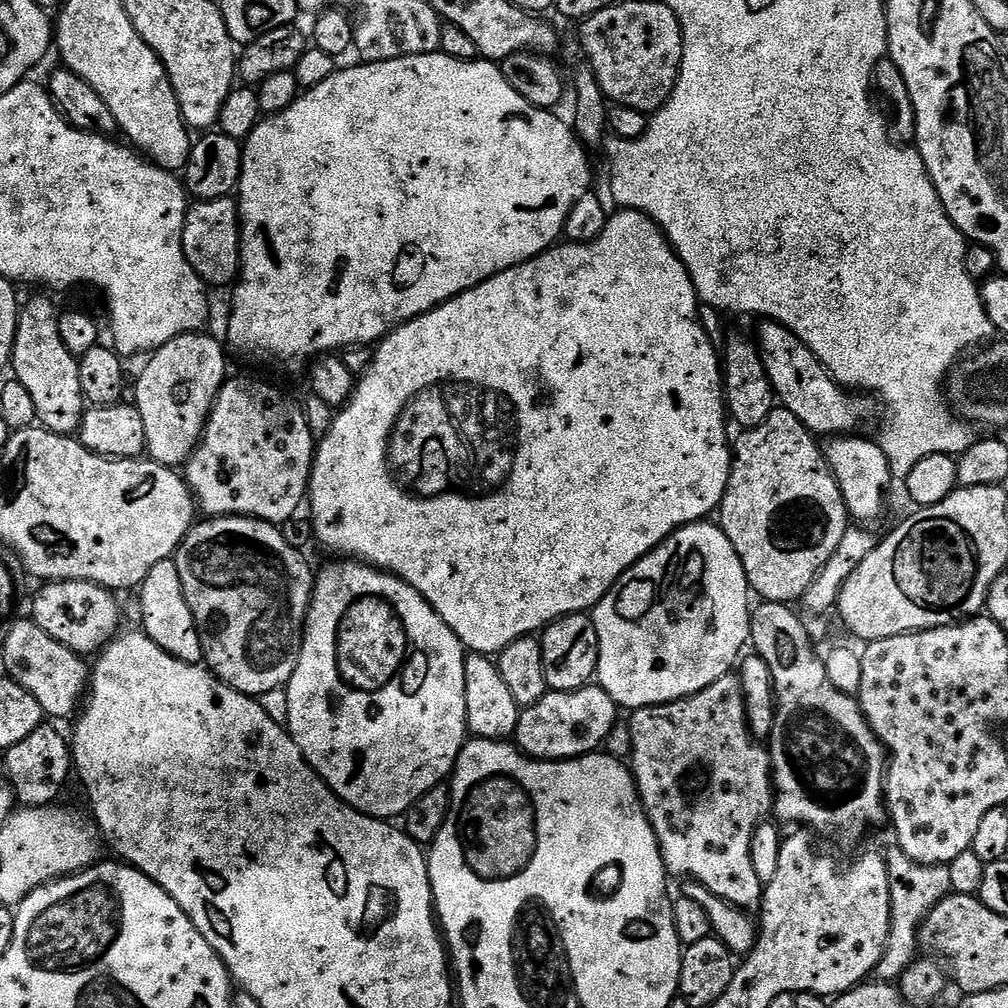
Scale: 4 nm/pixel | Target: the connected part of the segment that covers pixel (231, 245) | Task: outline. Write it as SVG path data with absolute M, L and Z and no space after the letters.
M232 196L193 203L184 219L182 250L186 254L186 262L190 262L205 285L227 289L240 275L239 203Z

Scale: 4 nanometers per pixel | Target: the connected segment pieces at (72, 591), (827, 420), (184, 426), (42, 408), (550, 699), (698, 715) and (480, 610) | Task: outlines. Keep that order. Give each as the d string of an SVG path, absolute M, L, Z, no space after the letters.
M85 580L51 581L41 588L32 602L31 619L44 633L72 652L83 656L95 655L117 635L120 610L109 589Z
M767 318L761 319L759 324L754 340L760 349L766 374L770 374L777 401L790 410L790 414L794 414L794 418L798 418L813 436L831 438L852 434L863 420L871 418L872 404L868 401L871 399L864 394L849 394L789 328Z
M191 332L166 342L166 346L147 357L148 365L136 380L134 403L142 414L142 426L146 426L147 455L167 468L187 465L192 452L200 445L208 415L229 375L224 361L225 345L208 335Z
M36 296L20 310L18 334L14 342L14 354L10 365L15 379L26 386L30 398L34 398L36 419L45 428L59 436L75 437L86 411L86 401L80 381L80 362L66 350L62 334L58 334L58 308L44 296Z
M593 682L586 688L579 688L573 692L549 691L534 706L523 709L516 723L514 743L525 756L534 760L575 760L578 756L587 756L595 753L596 748L605 743L612 727L618 722L618 706L610 694L600 687L599 683Z
M732 674L723 676L698 694L669 704L637 708L631 716L628 724L632 739L630 771L636 779L644 812L660 843L664 867L673 877L691 877L736 908L759 909L765 885L758 874L754 874L754 862L750 862L750 838L754 838L754 830L774 812L772 757L769 749L750 735L739 679Z
M622 208L609 215L606 226L598 238L585 244L557 243L547 248L540 256L522 262L502 274L494 274L486 282L458 294L452 300L447 300L445 304L439 304L434 310L413 320L407 320L404 324L399 324L394 331L389 332L375 345L370 366L357 379L351 398L333 415L330 430L326 435L319 437L315 445L312 478L308 481L306 504L307 507L312 507L312 528L316 531L317 542L326 551L333 552L333 557L351 558L371 564L372 567L390 572L393 576L405 580L410 586L414 586L414 590L418 590L418 594L426 598L428 605L438 613L442 622L446 622L446 626L450 626L450 630L454 630L457 638L464 643L465 649L472 654L495 657L503 648L510 646L510 642L523 636L543 633L544 629L555 620L560 620L564 616L587 613L595 608L597 602L610 591L614 582L618 582L618 578L627 568L637 564L646 553L653 552L662 541L667 540L679 528L711 517L708 515L711 512L713 515L719 509L722 498L726 494L726 486L732 469L732 448L730 447L730 436L728 440L730 424L726 419L722 360L718 355L718 348L712 345L707 330L700 325L700 320L696 317L696 308L698 309L696 288L692 285L692 279L686 266L678 258L676 249L665 238L664 231L646 214L633 208Z

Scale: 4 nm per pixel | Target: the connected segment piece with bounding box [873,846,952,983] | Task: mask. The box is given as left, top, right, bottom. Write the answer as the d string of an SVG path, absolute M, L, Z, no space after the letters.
M898 846L887 849L885 860L890 876L891 926L886 950L873 972L873 977L879 983L893 983L899 981L916 959L920 924L930 910L951 893L952 888L947 865L916 864Z

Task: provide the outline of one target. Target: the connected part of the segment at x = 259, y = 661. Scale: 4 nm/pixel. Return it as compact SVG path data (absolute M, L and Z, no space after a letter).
M218 516L204 518L192 525L192 529L184 536L184 540L176 550L175 562L178 566L178 578L182 578L182 590L186 594L186 602L190 606L190 614L194 614L194 622L198 634L202 638L204 664L208 671L216 675L224 684L229 684L247 696L258 698L266 694L266 690L283 688L289 682L296 669L300 657L300 641L304 630L304 618L308 615L308 607L312 601L312 585L314 568L304 561L304 556L283 536L281 529L265 520L256 520L253 516Z

